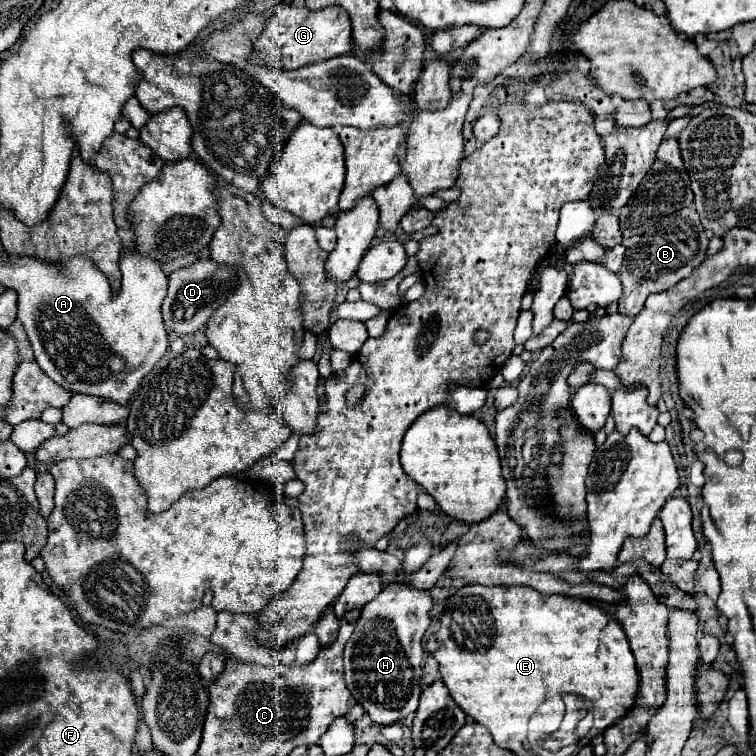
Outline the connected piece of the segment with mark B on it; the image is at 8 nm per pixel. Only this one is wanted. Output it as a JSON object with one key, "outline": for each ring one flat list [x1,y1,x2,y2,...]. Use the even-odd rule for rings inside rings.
{"outline":[[681,209,673,215,667,215,657,223,655,233,641,237,637,245,631,245,625,253,619,277,623,283,623,295,619,299,619,313,635,317,643,305,645,299,651,293,661,293,673,285,677,285,681,279,689,277,695,267,699,267,705,261,707,253,707,235,701,227,699,215,695,209]]}

